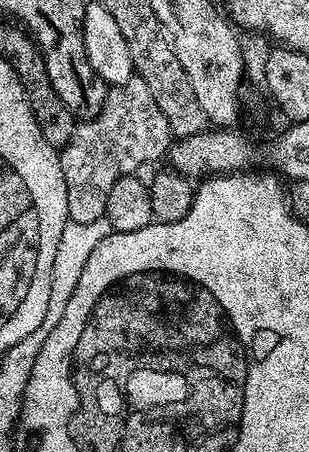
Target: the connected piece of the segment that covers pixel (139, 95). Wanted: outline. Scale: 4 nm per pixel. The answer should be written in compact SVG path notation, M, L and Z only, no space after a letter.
M140 78L111 86L96 117L79 122L72 137L60 151L66 186L66 214L71 223L87 223L103 218L108 192L121 175L133 175L145 163L154 163L172 146L168 117L156 105L152 89Z

